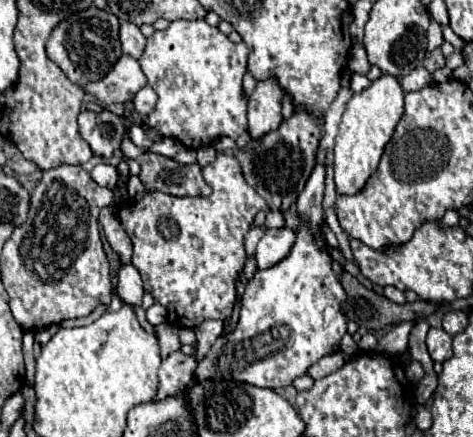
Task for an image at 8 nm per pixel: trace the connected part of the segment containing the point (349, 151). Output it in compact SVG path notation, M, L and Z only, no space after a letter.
M384 73L382 77L372 81L366 91L352 95L352 99L346 103L346 111L342 115L334 145L334 181L338 193L354 195L366 185L368 177L378 169L384 147L394 135L402 113L404 89L394 75Z

